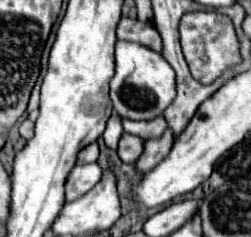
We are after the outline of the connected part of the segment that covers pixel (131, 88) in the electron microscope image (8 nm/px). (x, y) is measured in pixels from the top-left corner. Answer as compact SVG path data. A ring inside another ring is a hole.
M117 40L115 44L115 60L115 76L111 78L111 102L115 112L129 120L153 120L161 116L175 98L175 72L167 60L151 48L125 40Z

